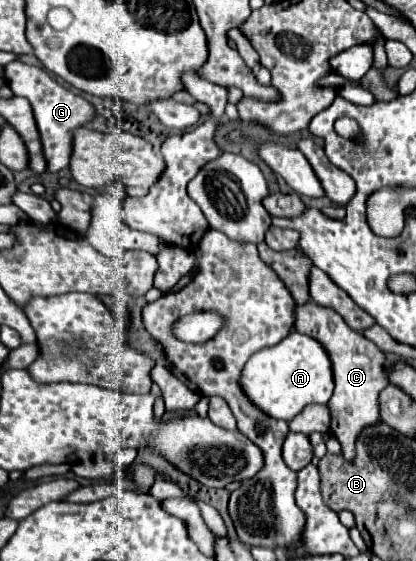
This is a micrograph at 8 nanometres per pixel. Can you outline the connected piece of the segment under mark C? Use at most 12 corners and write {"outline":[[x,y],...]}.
{"outline":[[296,306],[294,328],[322,340],[336,388],[330,432],[344,458],[380,422],[386,356],[328,308]]}

